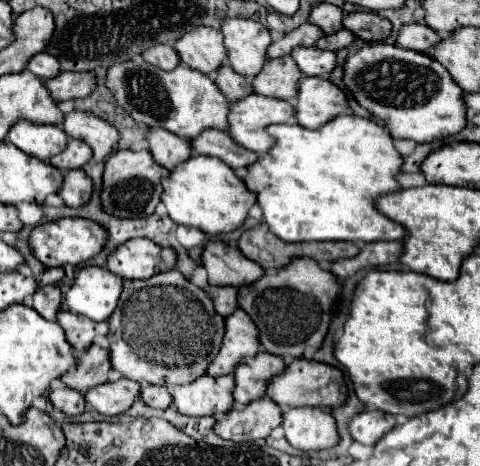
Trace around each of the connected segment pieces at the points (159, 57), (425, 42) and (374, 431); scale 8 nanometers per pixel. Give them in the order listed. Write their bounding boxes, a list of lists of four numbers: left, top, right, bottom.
[[141,44,179,70],[397,24,439,54],[349,410,395,446]]

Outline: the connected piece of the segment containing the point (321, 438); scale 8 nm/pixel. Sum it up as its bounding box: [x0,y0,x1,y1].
[283,406,337,450]

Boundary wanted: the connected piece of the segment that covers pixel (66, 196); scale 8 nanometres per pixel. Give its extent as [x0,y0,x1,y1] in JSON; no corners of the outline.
[57,170,93,206]

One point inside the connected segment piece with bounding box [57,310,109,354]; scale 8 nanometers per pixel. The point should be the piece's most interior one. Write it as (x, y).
(80, 335)

